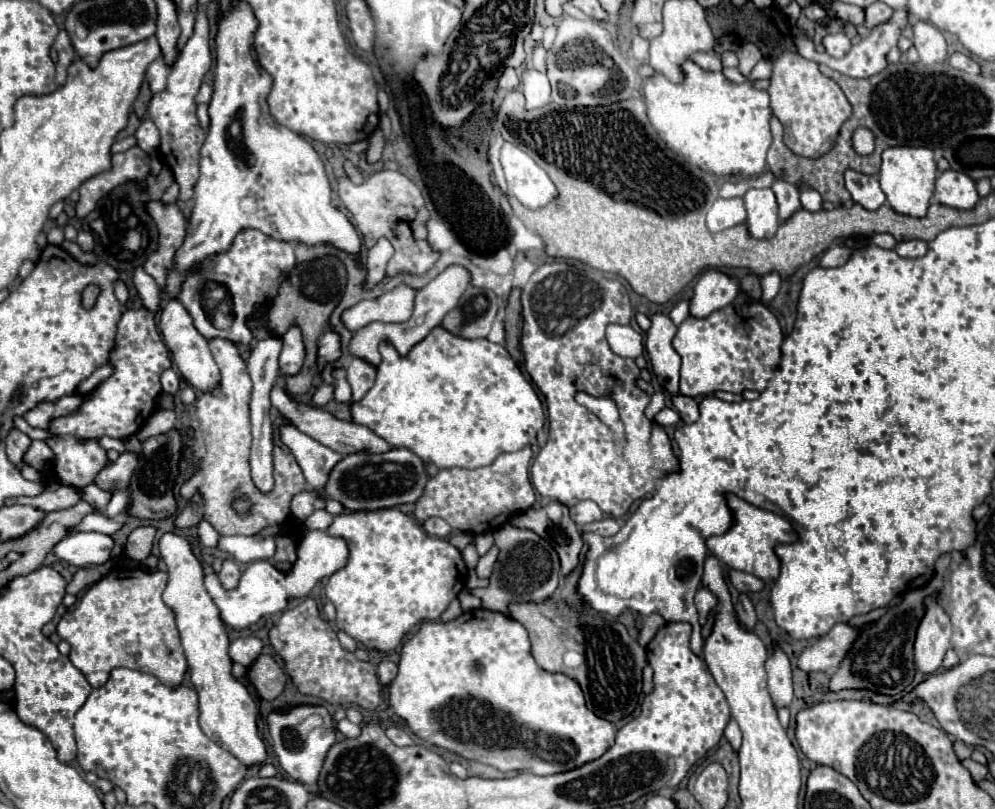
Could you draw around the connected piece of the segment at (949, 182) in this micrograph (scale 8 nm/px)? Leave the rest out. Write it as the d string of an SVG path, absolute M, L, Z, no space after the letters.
M945 170L935 182L935 200L949 208L971 210L977 204L979 194L975 190L975 182L969 176L963 172Z

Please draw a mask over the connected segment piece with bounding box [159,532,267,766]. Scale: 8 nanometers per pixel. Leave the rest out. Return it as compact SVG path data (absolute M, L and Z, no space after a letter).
M163 534L159 540L161 558L167 564L169 582L163 592L163 600L173 608L177 618L177 628L181 632L183 650L191 666L191 682L199 694L199 724L207 738L231 752L241 764L253 766L263 764L267 758L267 748L257 732L257 706L247 692L247 688L233 678L231 658L229 658L229 638L227 628L219 624L219 610L215 608L211 596L203 586L203 568L195 558L189 542L177 534Z

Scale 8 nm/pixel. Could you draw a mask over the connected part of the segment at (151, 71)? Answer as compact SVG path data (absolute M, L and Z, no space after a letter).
M157 58L149 68L147 68L147 82L149 82L149 88L153 94L161 92L165 88L165 82L167 82L167 76L171 72L171 66L165 64L163 58Z

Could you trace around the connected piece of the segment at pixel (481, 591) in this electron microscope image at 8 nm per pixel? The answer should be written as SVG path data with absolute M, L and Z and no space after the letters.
M503 524L503 528L497 528L493 536L495 536L495 544L499 546L499 558L489 578L489 586L469 590L469 594L481 598L485 610L493 610L509 616L509 604L525 604L525 602L541 604L557 590L559 556L553 550L553 546L547 544L547 540L539 538L531 530L515 528L511 524Z

